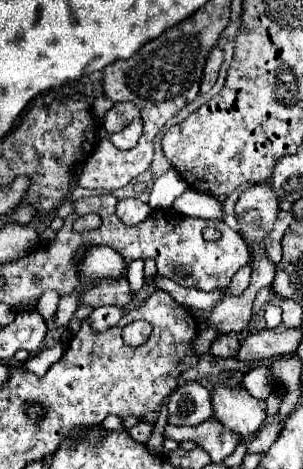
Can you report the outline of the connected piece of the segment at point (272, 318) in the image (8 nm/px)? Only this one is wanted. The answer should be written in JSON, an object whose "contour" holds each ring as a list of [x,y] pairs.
{"contour":[[[268,304],[266,312],[264,312],[264,318],[266,318],[266,326],[268,328],[276,328],[282,322],[282,310],[280,310],[280,306]]]}

